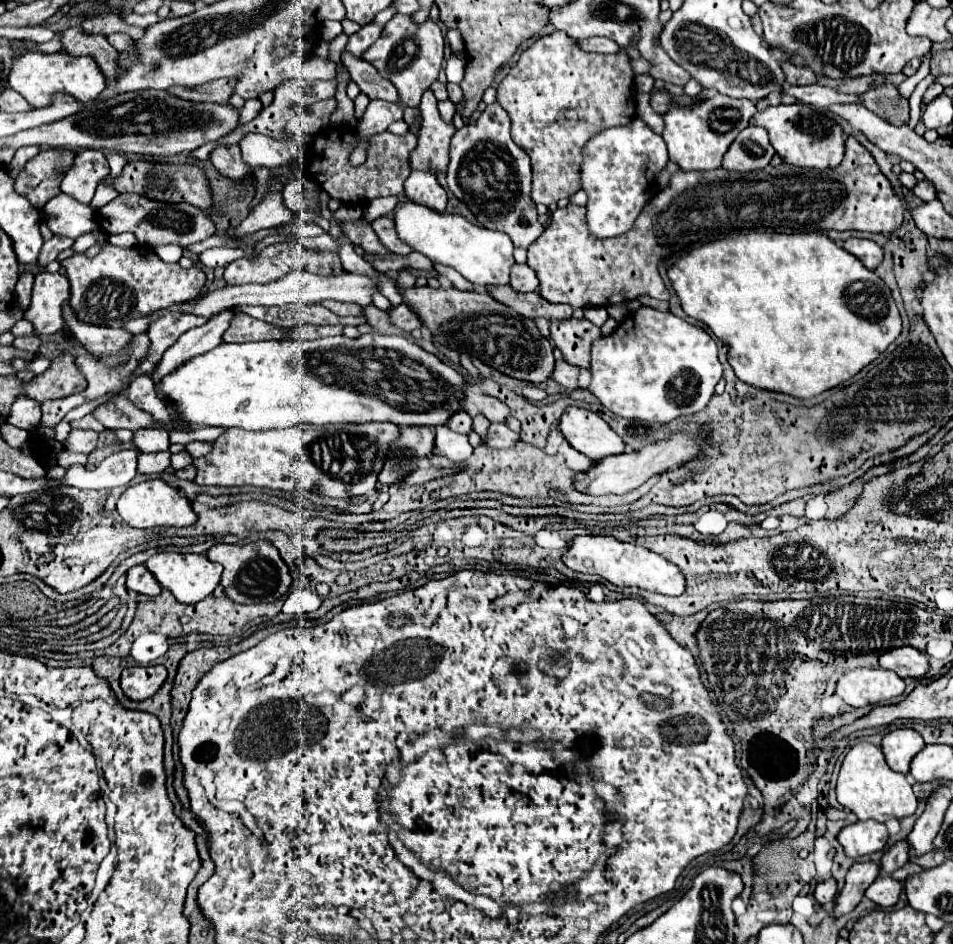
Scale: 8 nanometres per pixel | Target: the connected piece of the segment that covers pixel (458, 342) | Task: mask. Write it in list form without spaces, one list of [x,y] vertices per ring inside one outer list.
[[[413,286],[403,290],[401,296],[439,344],[457,352],[465,350],[469,356],[475,354],[481,362],[511,378],[527,380],[533,384],[541,384],[549,378],[555,364],[551,342],[539,334],[531,318],[509,310],[509,306],[497,302],[489,294],[479,294],[479,290],[461,292],[453,286]]]

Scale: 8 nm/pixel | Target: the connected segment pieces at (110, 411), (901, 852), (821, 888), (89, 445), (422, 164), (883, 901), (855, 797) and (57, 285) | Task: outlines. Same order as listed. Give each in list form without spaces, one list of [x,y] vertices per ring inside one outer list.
[[[123,392],[113,394],[105,404],[97,406],[93,410],[93,416],[105,426],[105,428],[127,428],[127,430],[139,430],[157,426],[149,412],[137,408]]]
[[[899,840],[895,842],[887,852],[885,856],[881,858],[881,868],[887,870],[887,872],[893,872],[897,868],[901,868],[907,860],[909,860],[909,842],[907,840]]]
[[[833,878],[823,880],[823,882],[819,882],[819,884],[815,886],[815,900],[817,900],[819,904],[829,904],[829,902],[833,900],[835,892],[837,892],[835,880],[833,880]]]
[[[71,430],[65,444],[63,444],[63,450],[89,454],[91,450],[95,450],[95,446],[97,446],[97,432],[93,432],[93,430]]]
[[[431,88],[423,92],[419,104],[423,122],[419,130],[419,144],[411,154],[411,168],[421,170],[447,170],[449,162],[449,140],[455,134],[455,126],[441,120],[437,110],[437,98]]]
[[[879,876],[865,890],[865,896],[883,908],[893,906],[899,900],[899,894],[901,894],[901,884],[897,880],[893,880],[891,876]]]
[[[859,742],[845,754],[837,778],[837,800],[859,820],[887,822],[889,818],[911,816],[917,810],[917,798],[911,790],[911,784],[905,780],[903,774],[893,772],[887,766],[881,748],[869,742]]]
[[[37,274],[33,286],[33,298],[29,308],[25,310],[23,318],[29,320],[37,336],[39,334],[55,334],[63,328],[63,314],[61,302],[69,300],[69,282],[63,274]]]

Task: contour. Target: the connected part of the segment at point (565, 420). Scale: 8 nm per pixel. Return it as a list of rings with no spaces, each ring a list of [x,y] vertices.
[[[569,406],[559,422],[559,430],[565,440],[585,456],[601,460],[625,450],[623,440],[611,430],[611,426],[595,412]]]

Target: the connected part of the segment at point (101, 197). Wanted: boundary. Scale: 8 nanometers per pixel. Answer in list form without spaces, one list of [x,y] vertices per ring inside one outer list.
[[[101,182],[97,186],[97,192],[95,192],[95,196],[93,196],[93,200],[91,200],[89,206],[93,210],[97,210],[97,206],[103,206],[105,202],[111,202],[115,196],[117,196],[117,190],[115,190],[113,182]]]

